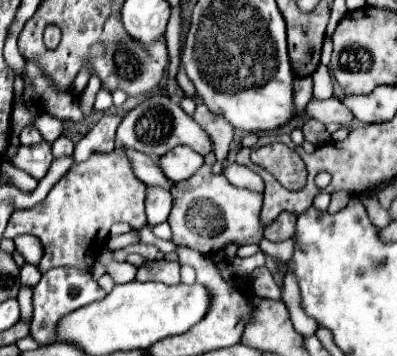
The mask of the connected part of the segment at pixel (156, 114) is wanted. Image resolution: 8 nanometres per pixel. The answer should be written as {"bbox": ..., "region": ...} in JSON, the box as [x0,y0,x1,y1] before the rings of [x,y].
{"bbox":[116,94,212,158],"region":[[[168,94],[152,96],[152,98],[144,100],[142,104],[138,104],[136,108],[132,108],[126,114],[124,122],[118,126],[116,142],[122,146],[128,146],[128,148],[134,148],[142,154],[148,154],[152,158],[162,158],[166,152],[170,152],[172,148],[176,148],[180,144],[190,146],[192,150],[196,150],[202,156],[206,156],[212,150],[212,142],[210,142],[208,134]]]}

